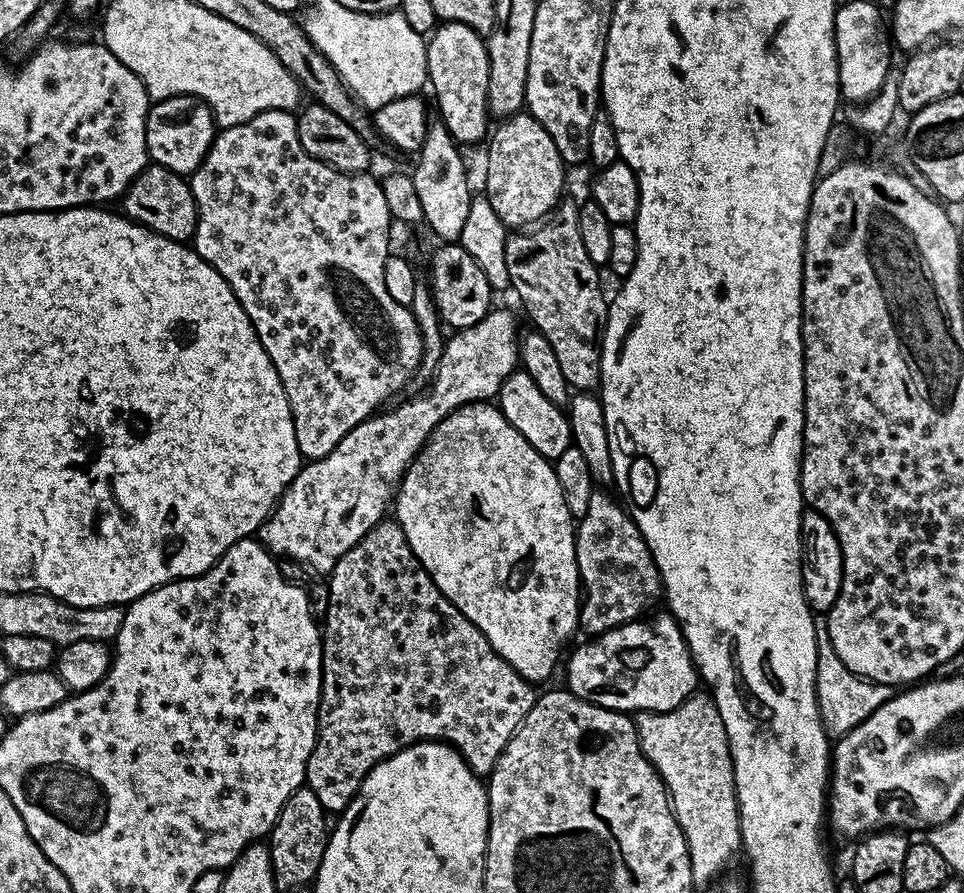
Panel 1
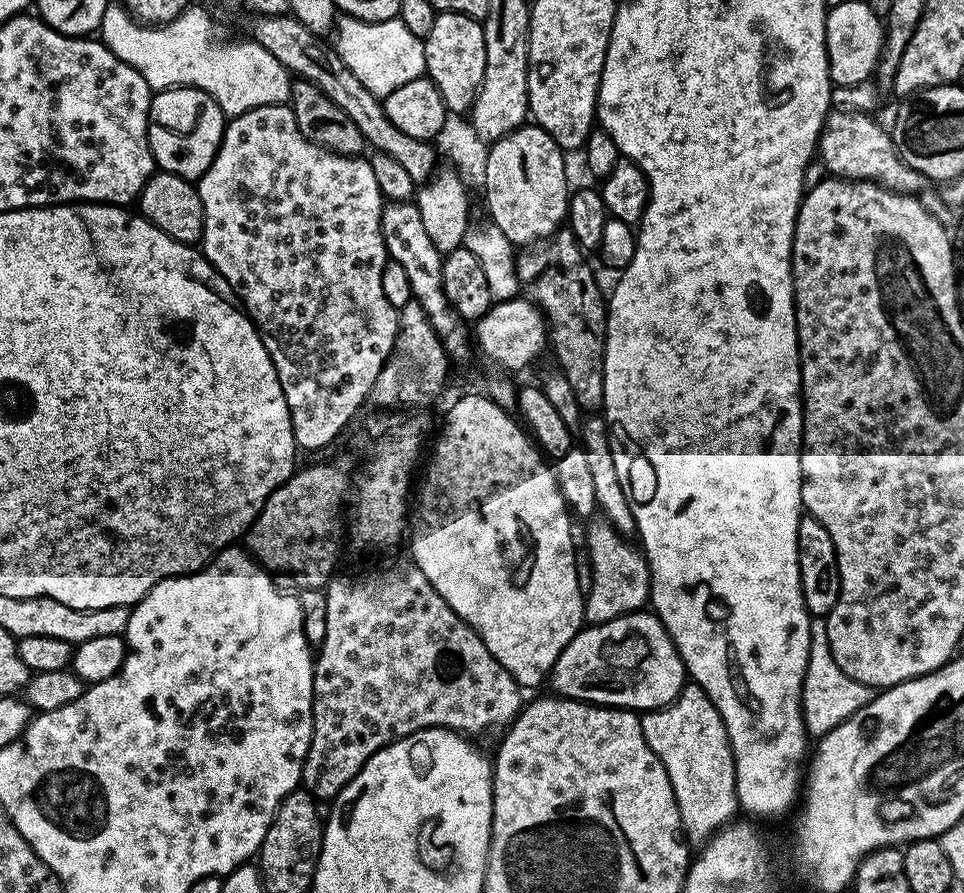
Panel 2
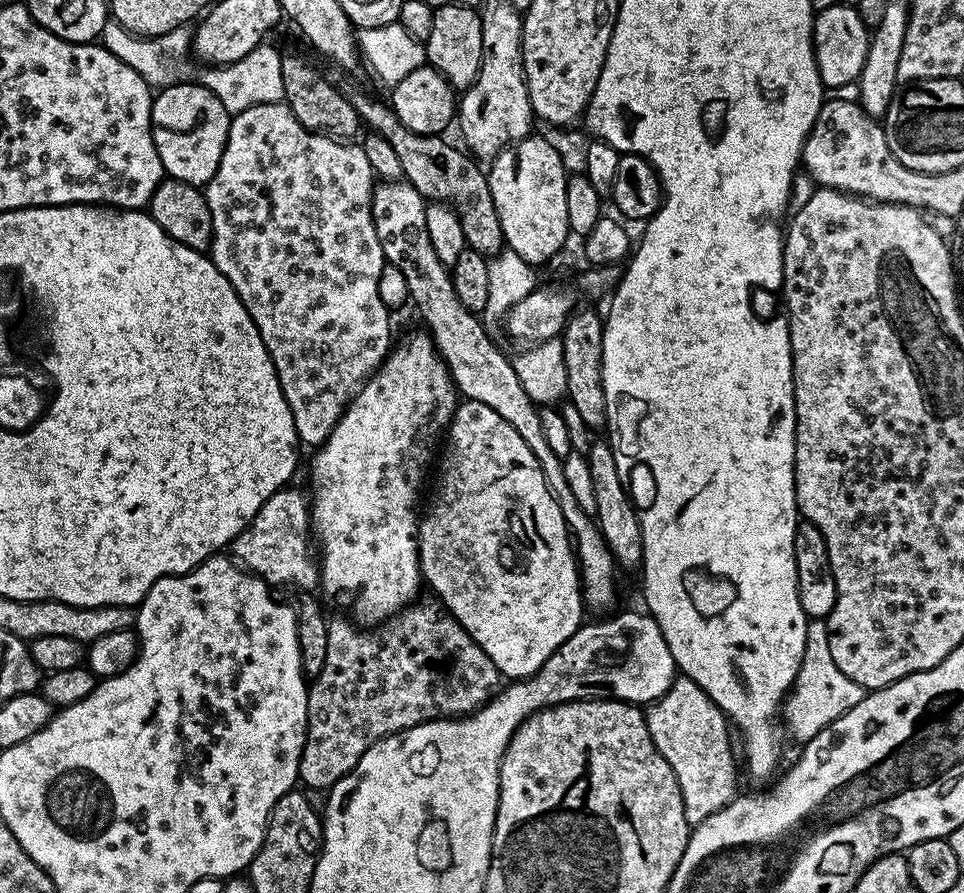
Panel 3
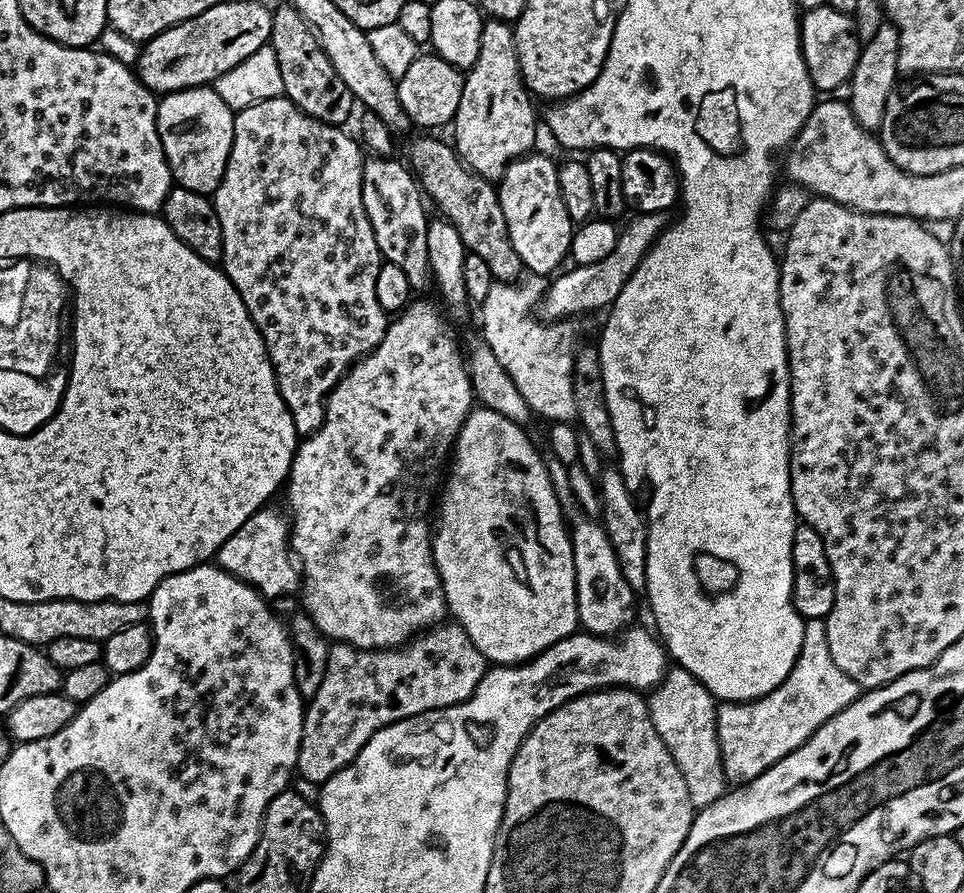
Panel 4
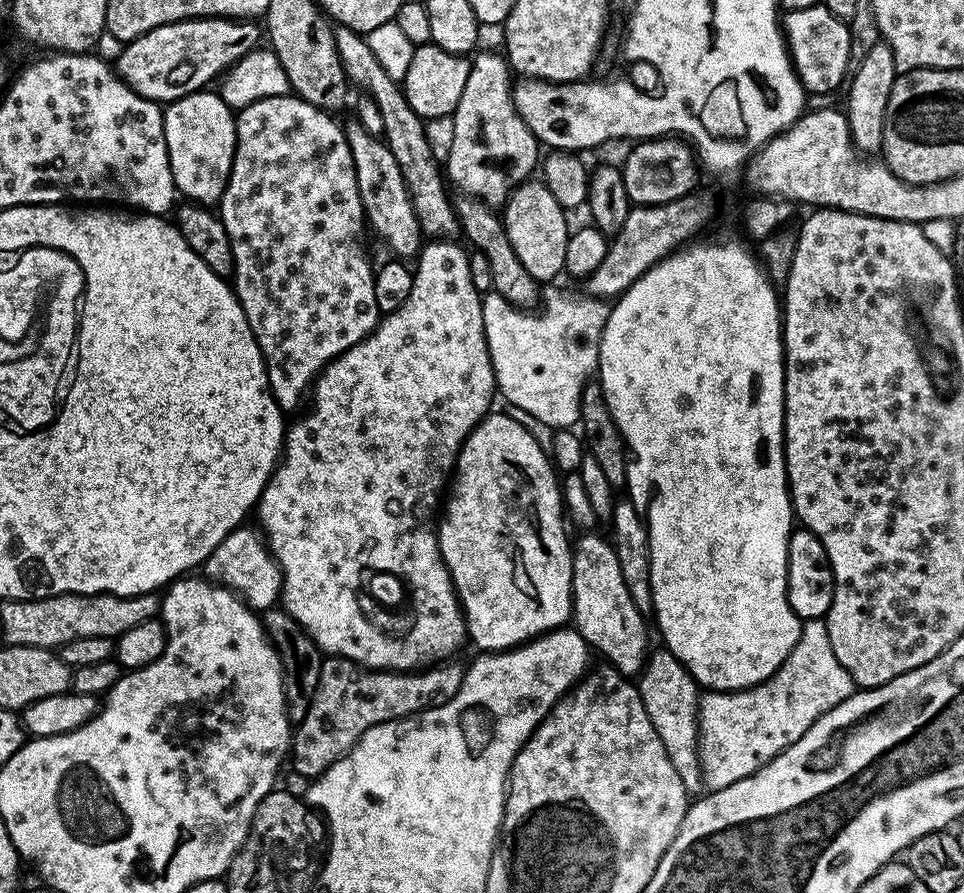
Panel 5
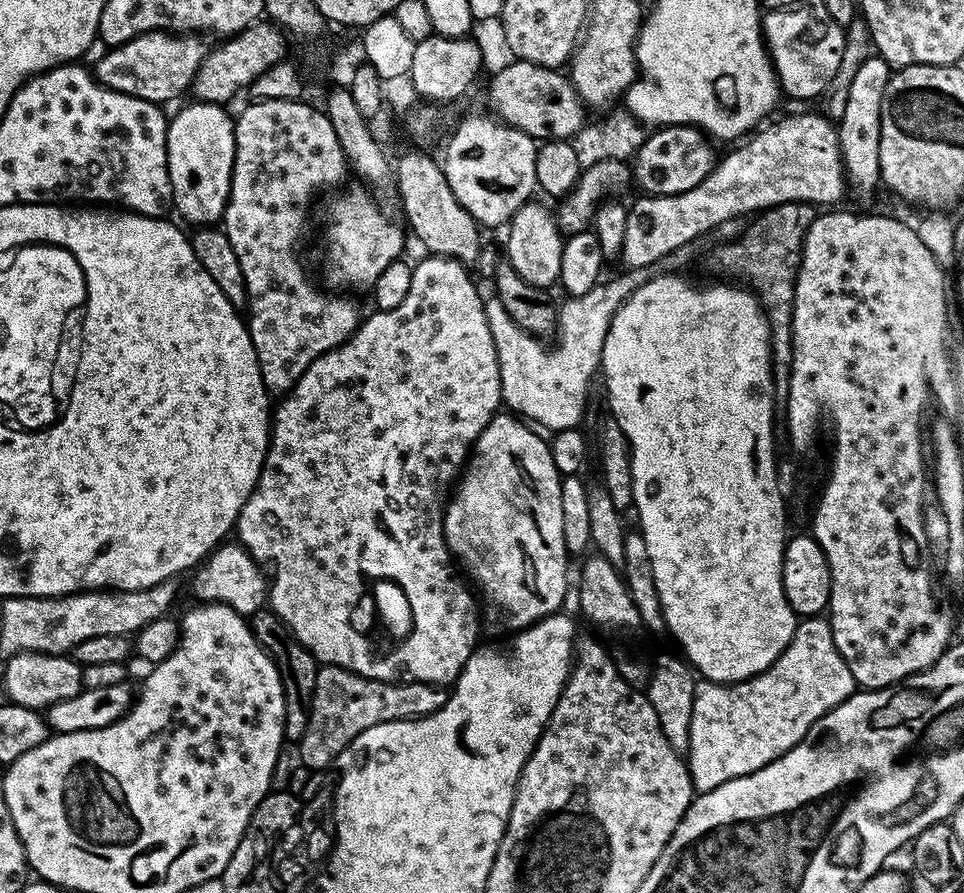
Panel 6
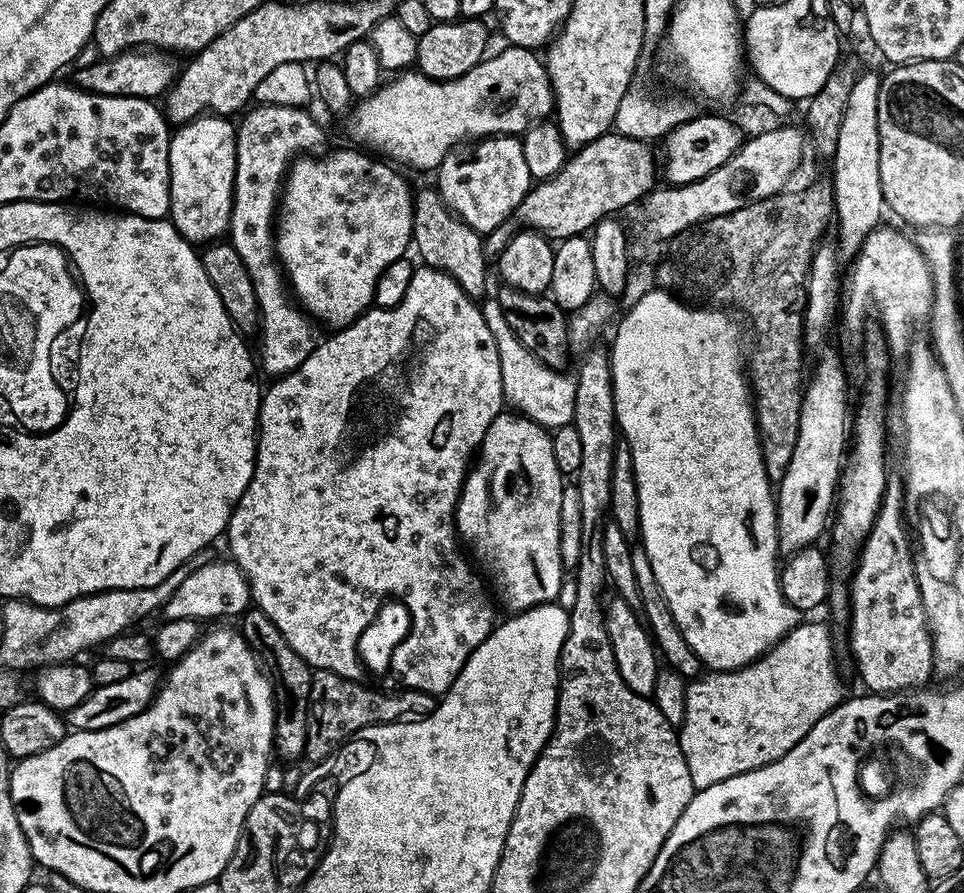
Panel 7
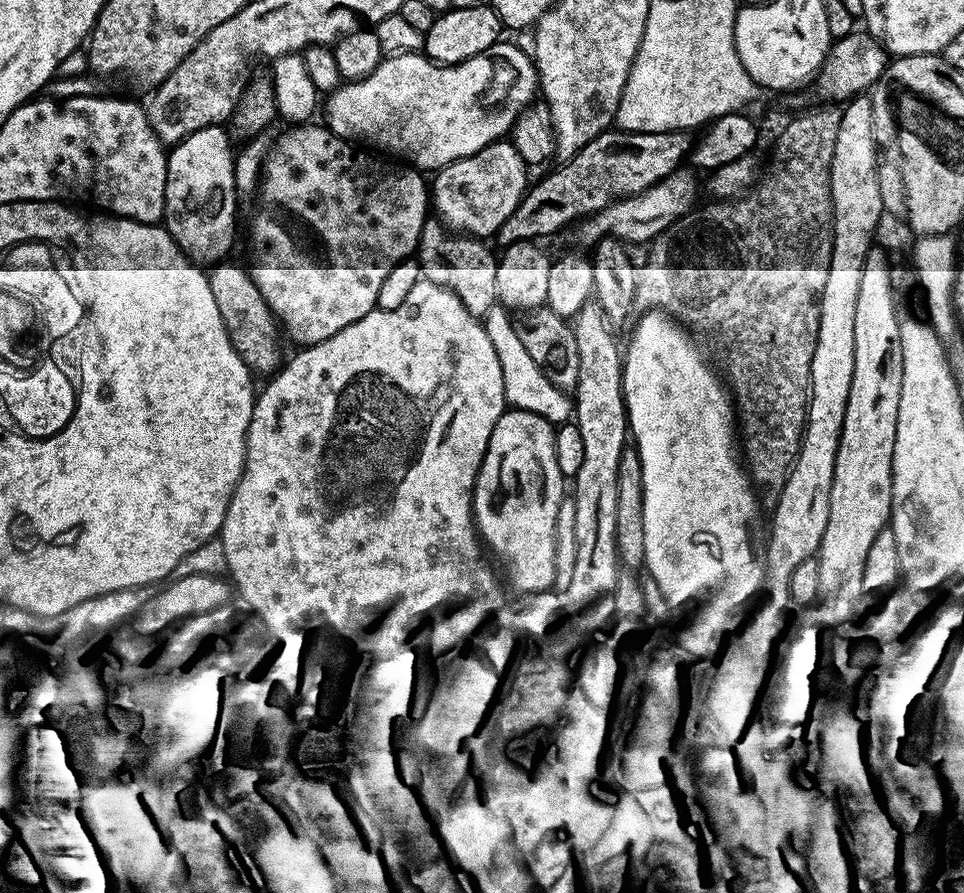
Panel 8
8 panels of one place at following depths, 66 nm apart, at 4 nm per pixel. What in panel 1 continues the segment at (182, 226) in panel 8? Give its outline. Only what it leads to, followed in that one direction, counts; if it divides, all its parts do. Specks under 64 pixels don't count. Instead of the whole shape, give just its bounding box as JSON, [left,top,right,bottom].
[146,96,218,174]

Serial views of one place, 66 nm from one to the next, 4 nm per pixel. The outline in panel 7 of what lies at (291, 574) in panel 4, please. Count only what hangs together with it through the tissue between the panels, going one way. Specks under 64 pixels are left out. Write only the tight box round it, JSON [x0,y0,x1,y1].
[162,558,253,622]

